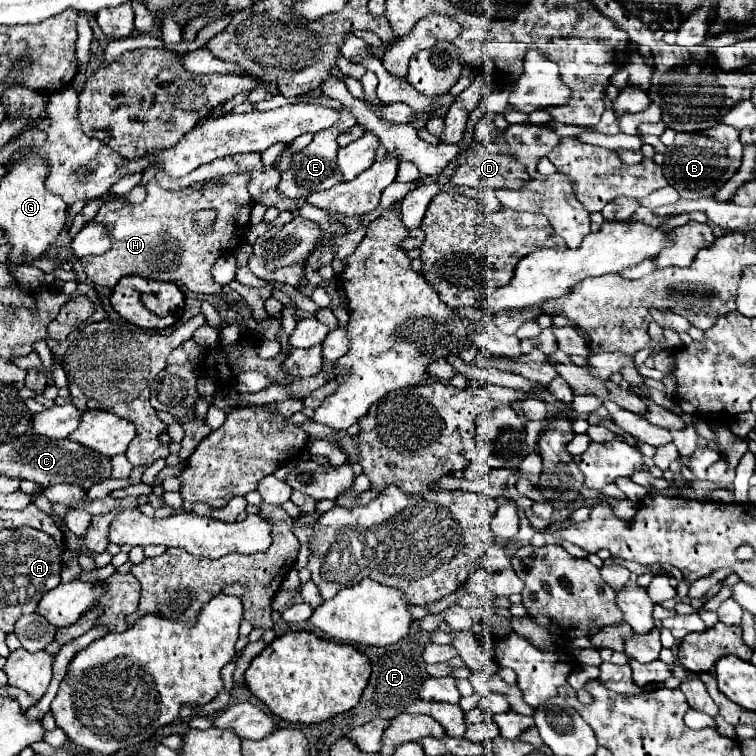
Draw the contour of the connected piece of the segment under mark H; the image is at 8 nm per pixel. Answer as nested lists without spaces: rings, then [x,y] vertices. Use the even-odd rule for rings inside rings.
[[[250,173],[240,175],[220,175],[212,185],[202,191],[182,189],[182,191],[164,191],[156,185],[156,181],[148,181],[146,199],[142,203],[120,203],[118,207],[110,207],[110,201],[104,203],[96,221],[108,229],[112,247],[104,255],[84,257],[82,269],[88,279],[102,287],[114,287],[120,277],[138,275],[154,281],[170,281],[184,285],[188,291],[198,295],[218,295],[222,285],[212,279],[212,267],[218,257],[230,255],[240,243],[246,241],[246,229],[250,223],[250,211],[254,201],[250,201],[250,193],[246,189]],[[200,209],[216,209],[218,217],[208,235],[200,235],[196,231],[194,213]],[[172,239],[176,239],[176,248],[172,249]]]

